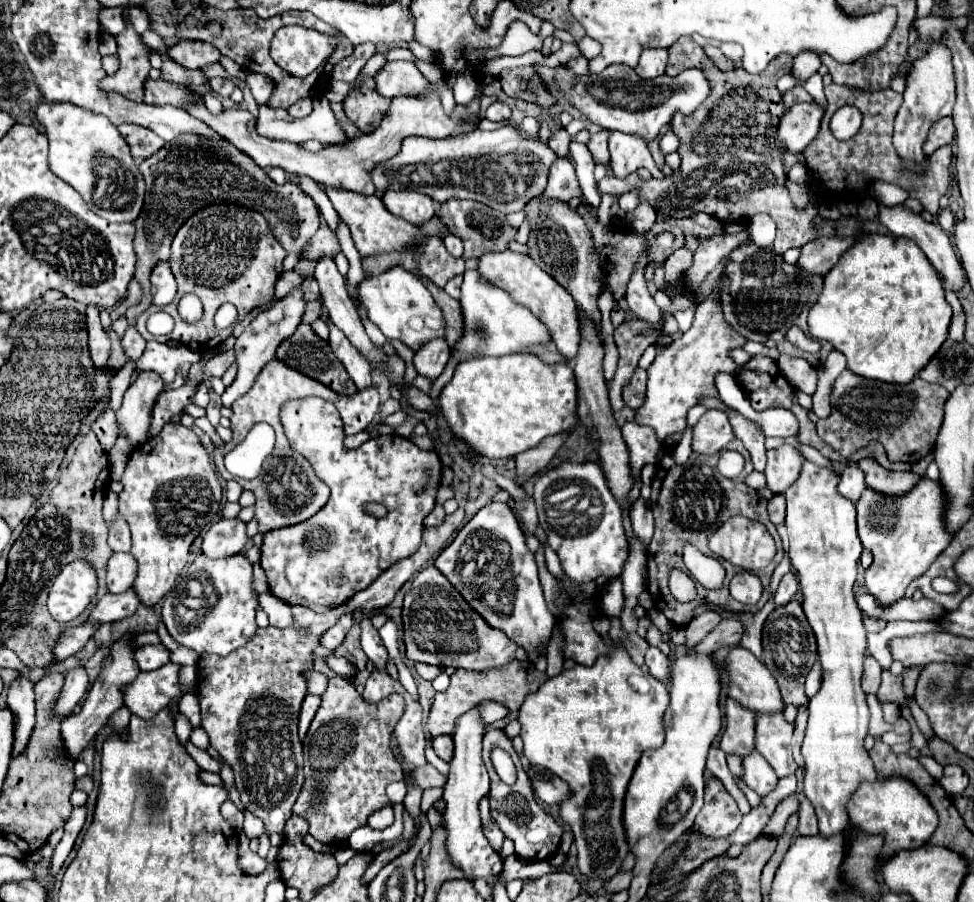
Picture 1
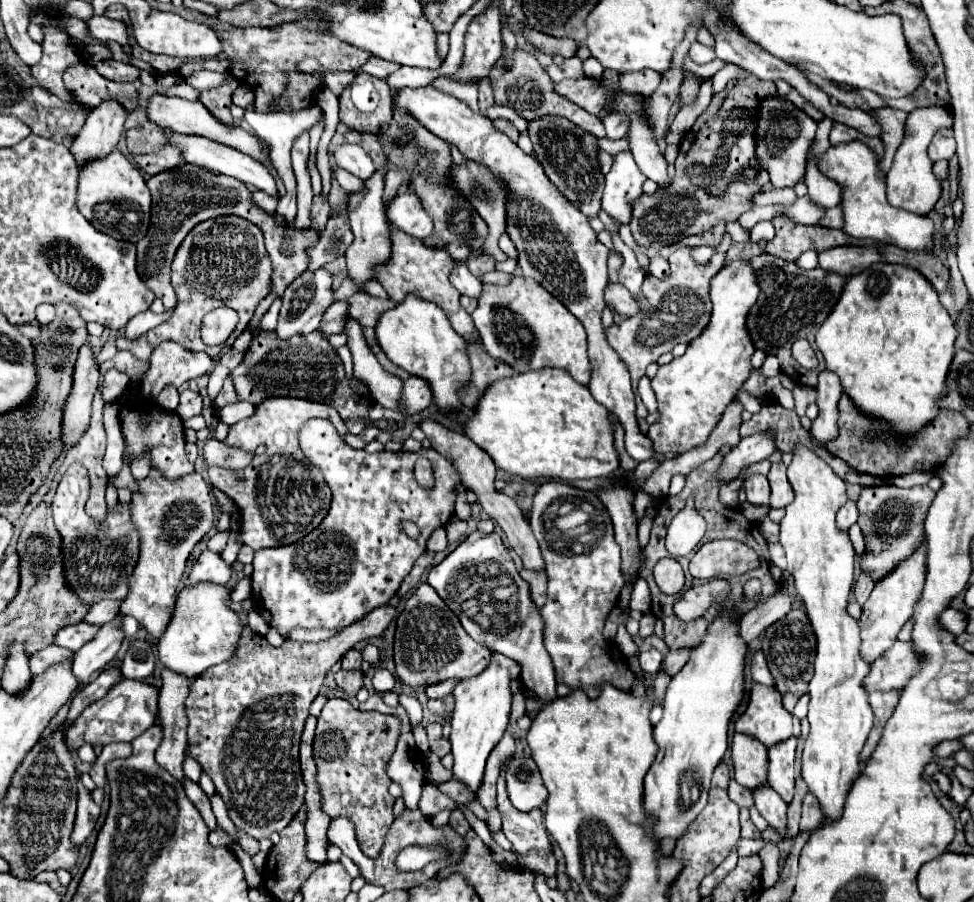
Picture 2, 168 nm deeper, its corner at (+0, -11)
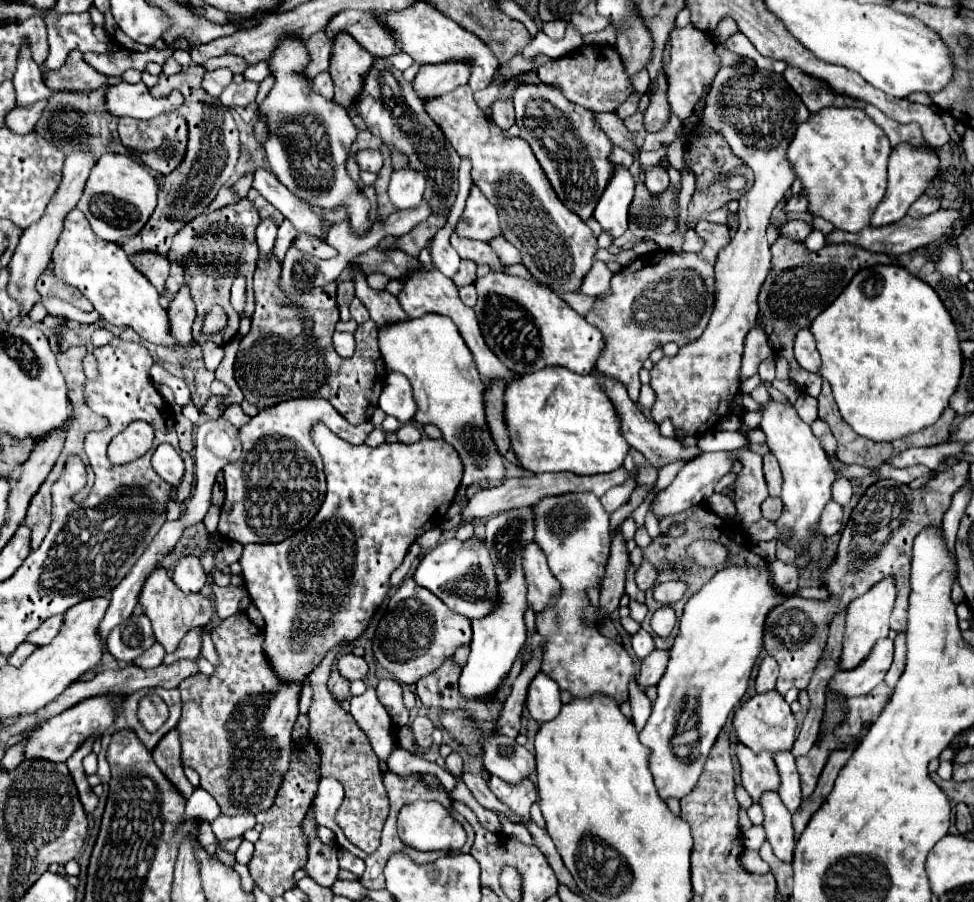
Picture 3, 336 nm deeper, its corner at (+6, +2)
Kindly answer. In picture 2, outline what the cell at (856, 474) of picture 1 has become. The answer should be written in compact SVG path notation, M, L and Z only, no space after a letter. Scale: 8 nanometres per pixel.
M848 500L848 502L840 508L840 512L838 512L838 518L836 518L838 528L848 530L856 520L858 520L858 506L856 506L854 500Z

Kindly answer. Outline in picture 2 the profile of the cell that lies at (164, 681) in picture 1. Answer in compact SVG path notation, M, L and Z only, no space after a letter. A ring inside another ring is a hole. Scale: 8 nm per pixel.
M122 680L116 686L112 686L112 690L98 702L90 704L78 718L76 718L76 726L72 726L70 730L66 730L66 744L72 750L78 750L84 742L90 744L110 744L110 742L132 742L134 738L138 738L142 732L146 732L158 714L158 688L140 680ZM118 698L118 708L116 716L110 716L110 706L112 700Z

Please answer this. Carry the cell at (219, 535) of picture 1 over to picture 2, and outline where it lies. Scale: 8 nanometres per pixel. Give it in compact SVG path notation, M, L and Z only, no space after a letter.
M204 550L196 564L192 566L192 572L188 576L188 584L196 584L202 580L210 580L216 584L226 584L232 576L232 564L224 562L222 554L212 552L212 550Z

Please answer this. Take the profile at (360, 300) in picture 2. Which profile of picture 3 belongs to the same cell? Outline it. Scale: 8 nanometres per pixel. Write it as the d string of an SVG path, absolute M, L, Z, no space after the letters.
M356 297L349 306L350 313L352 313L352 319L358 323L358 325L362 325L362 323L366 323L368 319L370 319L370 315L368 315L368 309L360 303L360 299Z

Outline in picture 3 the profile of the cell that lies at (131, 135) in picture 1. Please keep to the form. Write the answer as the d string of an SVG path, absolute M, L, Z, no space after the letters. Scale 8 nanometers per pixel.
M162 113L150 121L134 121L132 117L118 119L118 135L126 149L130 149L146 167L160 175L172 173L180 165L188 143L188 125L180 113Z

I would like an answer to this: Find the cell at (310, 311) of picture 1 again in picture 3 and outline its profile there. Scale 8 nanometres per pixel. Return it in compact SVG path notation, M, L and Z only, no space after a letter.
M340 281L338 283L338 307L340 307L340 319L342 321L348 321L350 319L350 311L348 311L348 305L354 297L354 285L352 281Z

